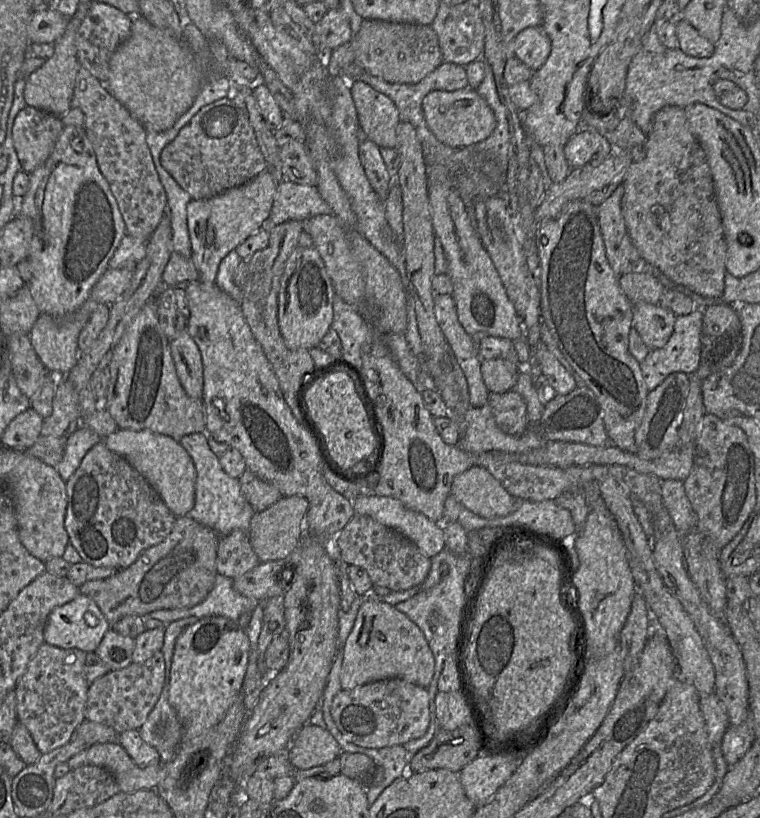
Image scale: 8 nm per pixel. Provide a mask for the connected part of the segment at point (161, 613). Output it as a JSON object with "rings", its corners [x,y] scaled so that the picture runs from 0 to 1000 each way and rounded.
{"rings":[[[286,702],[282,715],[280,715],[279,720],[276,721],[276,724],[274,725],[272,730],[264,737],[259,738],[258,741],[247,743],[247,744],[207,746],[207,747],[201,747],[201,748],[196,749],[192,753],[186,753],[186,754],[195,754],[195,756],[209,758],[216,764],[220,764],[220,763],[226,762],[229,759],[247,756],[247,754],[258,754],[261,757],[264,757],[264,756],[275,754],[275,753],[293,754],[293,756],[297,756],[305,760],[313,762],[316,754],[322,749],[332,749],[334,747],[334,744],[337,743],[338,738],[341,738],[339,735],[334,735],[330,731],[326,731],[326,730],[316,726],[314,724],[312,724],[308,720],[305,708]]]}

